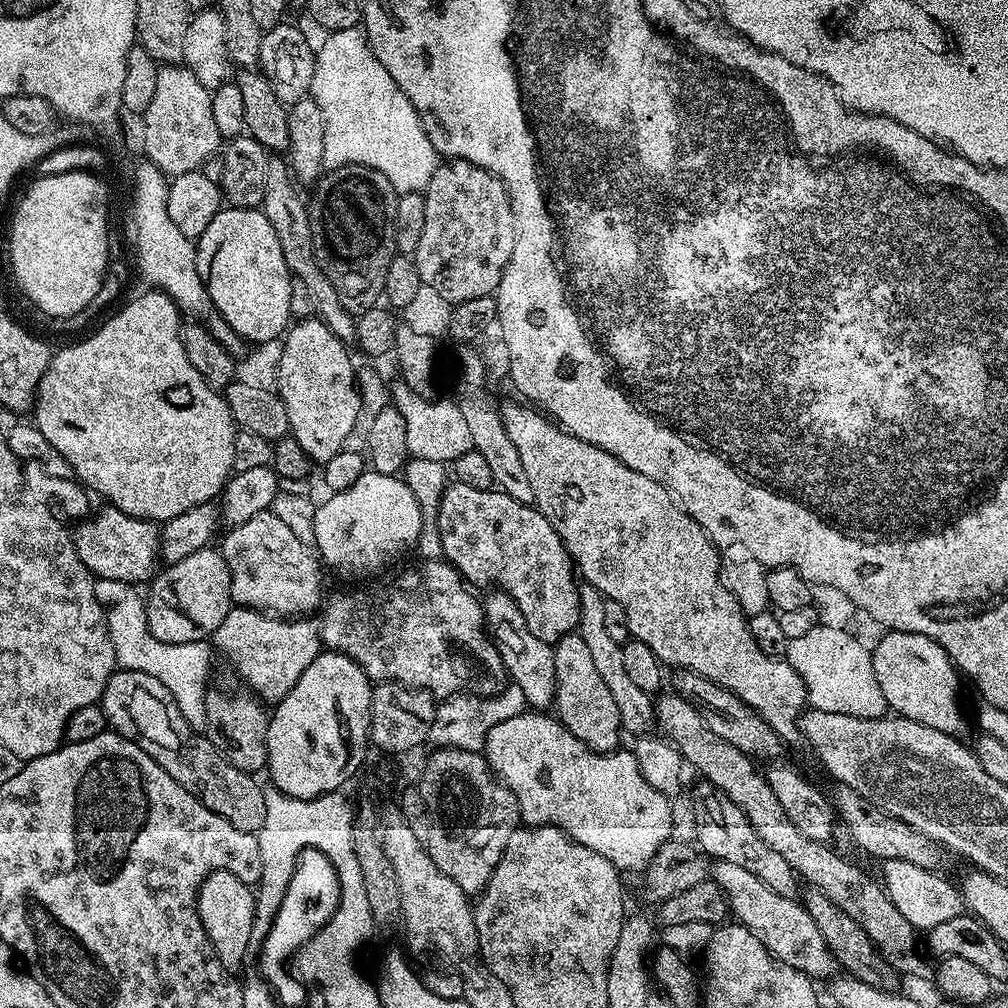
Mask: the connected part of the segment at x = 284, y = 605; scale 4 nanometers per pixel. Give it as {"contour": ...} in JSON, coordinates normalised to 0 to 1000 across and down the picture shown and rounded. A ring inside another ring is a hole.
{"contour":[[[267,506],[252,510],[252,514],[227,523],[225,527],[221,529],[220,547],[230,574],[230,593],[235,600],[278,613],[294,613],[309,608],[306,606],[318,598],[318,557],[311,545],[296,538],[292,526],[288,526],[280,514]]]}

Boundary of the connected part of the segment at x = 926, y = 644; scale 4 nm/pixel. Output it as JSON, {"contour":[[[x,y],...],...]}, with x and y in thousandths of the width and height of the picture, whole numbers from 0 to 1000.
{"contour":[[[906,627],[876,628],[878,631],[864,644],[867,673],[875,681],[875,692],[886,707],[915,716],[915,720],[935,722],[938,728],[955,731],[960,714],[952,703],[952,675],[944,654],[930,635]]]}

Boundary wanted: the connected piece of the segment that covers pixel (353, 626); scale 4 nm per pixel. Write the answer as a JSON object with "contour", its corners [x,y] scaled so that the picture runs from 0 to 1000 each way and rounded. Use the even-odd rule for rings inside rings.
{"contour":[[[421,556],[419,562],[421,568],[398,569],[397,587],[393,583],[373,587],[370,591],[353,587],[350,591],[333,591],[325,600],[322,598],[321,612],[315,615],[320,642],[355,657],[370,677],[401,679],[405,683],[424,685],[433,692],[463,687],[481,692],[491,690],[501,678],[502,668],[496,644],[481,626],[477,596],[468,592],[469,584],[442,556]]]}

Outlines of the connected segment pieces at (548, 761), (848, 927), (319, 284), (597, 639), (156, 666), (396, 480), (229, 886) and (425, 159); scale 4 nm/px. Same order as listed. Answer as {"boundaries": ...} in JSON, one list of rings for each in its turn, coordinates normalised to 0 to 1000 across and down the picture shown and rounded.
{"boundaries":[[[[522,704],[516,710],[502,712],[502,716],[494,716],[494,720],[490,720],[486,724],[482,739],[482,753],[484,759],[488,761],[488,765],[491,766],[492,772],[504,779],[505,784],[514,792],[516,812],[521,818],[548,817],[552,821],[557,821],[565,831],[569,831],[569,835],[577,835],[577,839],[585,839],[585,843],[593,843],[593,847],[597,847],[597,851],[604,853],[611,861],[615,862],[616,866],[638,866],[649,851],[649,847],[653,847],[656,839],[661,834],[668,832],[667,802],[663,799],[666,798],[664,791],[658,790],[653,784],[649,784],[649,780],[645,780],[645,776],[641,776],[641,772],[637,772],[637,764],[633,764],[630,745],[619,745],[591,746],[588,742],[582,742],[573,732],[569,732],[569,728],[565,728],[563,720],[556,717],[551,709],[541,708],[536,704]]],[[[803,880],[800,885],[802,886],[796,889],[797,899],[804,907],[804,911],[808,911],[808,919],[812,919],[830,957],[842,969],[854,972],[876,983],[888,985],[891,980],[889,978],[891,965],[877,952],[875,946],[869,941],[869,937],[864,933],[862,927],[859,927],[859,923],[847,911],[843,911],[838,903],[828,898],[819,887],[807,880]]],[[[267,154],[264,161],[264,181],[262,182],[262,195],[258,201],[258,206],[262,215],[272,224],[272,233],[276,235],[276,240],[280,244],[280,256],[284,256],[284,264],[290,271],[293,278],[301,280],[304,288],[308,291],[308,296],[313,305],[313,313],[320,317],[327,327],[339,338],[340,341],[349,343],[353,341],[353,314],[339,304],[339,299],[335,296],[335,288],[323,276],[319,264],[315,260],[313,250],[310,249],[310,229],[308,228],[308,216],[306,215],[307,203],[290,188],[292,184],[291,174],[288,172],[288,164],[285,158],[277,154]]],[[[576,578],[574,584],[575,618],[573,630],[585,644],[589,661],[593,665],[593,669],[597,669],[597,677],[601,677],[601,681],[605,685],[605,692],[609,692],[609,697],[613,700],[616,723],[620,727],[646,727],[649,722],[649,694],[644,688],[633,685],[633,681],[629,681],[628,675],[623,672],[621,664],[617,662],[617,640],[609,637],[609,633],[605,633],[605,628],[601,622],[601,601],[599,600],[601,593],[588,579]]],[[[94,574],[93,589],[101,601],[106,615],[106,625],[113,638],[116,662],[121,665],[137,665],[157,673],[172,688],[174,696],[185,716],[194,726],[205,725],[203,688],[208,682],[206,671],[212,645],[207,636],[188,638],[165,638],[153,633],[147,623],[146,600],[139,585],[132,579],[116,574]]],[[[363,466],[347,486],[330,488],[326,496],[314,503],[312,514],[313,547],[322,561],[325,560],[333,567],[342,567],[345,571],[357,571],[360,567],[373,567],[380,560],[397,552],[405,543],[418,535],[417,527],[423,524],[421,511],[417,509],[415,498],[407,486],[407,482],[396,471],[384,472]]],[[[228,863],[210,865],[200,875],[194,892],[194,905],[198,908],[200,919],[212,938],[216,954],[220,954],[220,958],[226,964],[237,965],[247,951],[246,940],[251,939],[250,920],[254,906],[254,887],[251,878],[245,877]]],[[[360,27],[344,28],[334,32],[326,32],[320,37],[317,48],[313,49],[312,77],[308,97],[319,109],[321,122],[321,161],[320,166],[328,169],[344,163],[358,163],[364,167],[375,169],[375,173],[383,173],[387,177],[387,185],[393,191],[420,190],[425,186],[427,177],[431,177],[431,169],[435,166],[435,152],[427,141],[425,129],[418,112],[403,97],[403,93],[387,77],[387,69],[375,62],[371,50],[365,45],[365,35]]]]}

